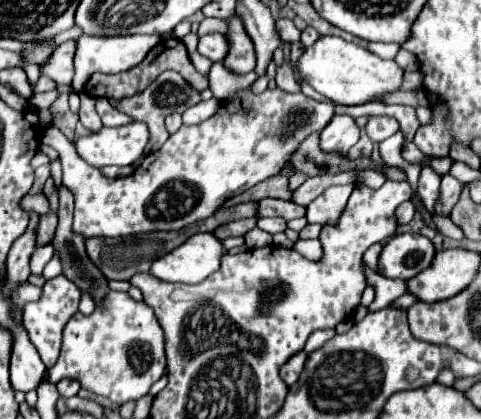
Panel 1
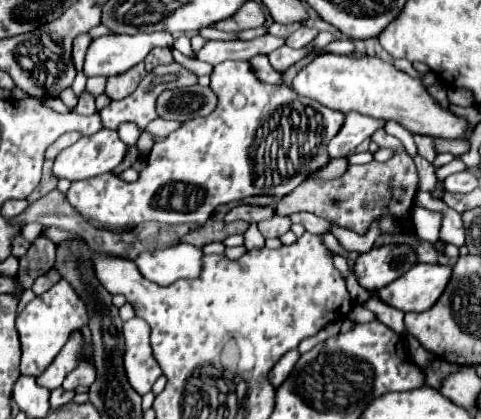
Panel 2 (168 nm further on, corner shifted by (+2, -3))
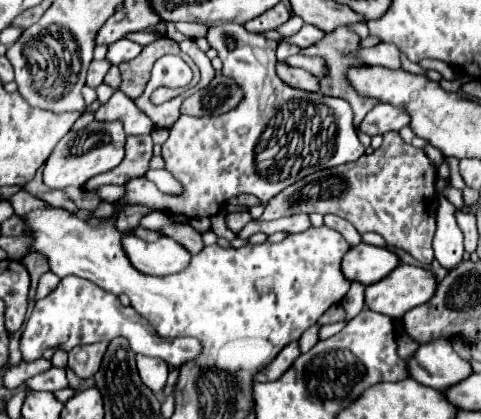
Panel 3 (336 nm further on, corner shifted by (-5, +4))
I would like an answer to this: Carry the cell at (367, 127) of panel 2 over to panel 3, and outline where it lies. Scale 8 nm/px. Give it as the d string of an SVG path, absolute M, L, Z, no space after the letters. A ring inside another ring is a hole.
M376 104L360 122L358 130L368 134L368 136L376 136L376 134L384 134L388 130L400 130L404 126L408 126L410 118L402 108L392 108L390 104Z

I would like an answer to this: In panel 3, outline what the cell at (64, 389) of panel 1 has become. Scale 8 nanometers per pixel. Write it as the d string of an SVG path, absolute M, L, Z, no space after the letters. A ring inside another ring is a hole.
M96 342L90 346L76 346L68 352L68 368L80 378L92 378L102 362L108 342Z

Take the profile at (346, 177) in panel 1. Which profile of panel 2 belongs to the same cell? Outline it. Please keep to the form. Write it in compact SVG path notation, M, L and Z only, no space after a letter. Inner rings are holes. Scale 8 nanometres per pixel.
M383 129L377 131L377 135L371 137L379 147L387 147L395 151L395 157L391 157L385 163L367 163L363 165L350 165L343 175L335 179L319 179L311 177L305 179L299 187L293 189L293 193L281 197L275 205L275 215L293 215L299 211L309 211L315 215L329 219L333 225L351 229L359 235L365 235L369 227L379 221L381 217L391 217L393 221L399 221L401 231L393 235L409 235L413 231L411 223L411 209L415 205L417 195L417 169L413 163L413 157L405 151L403 143L391 135L387 135Z

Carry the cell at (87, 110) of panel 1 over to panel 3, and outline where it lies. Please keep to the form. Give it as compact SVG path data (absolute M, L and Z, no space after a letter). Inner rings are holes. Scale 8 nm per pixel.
M92 60L90 68L88 68L86 84L88 84L90 88L94 88L94 90L96 90L96 88L102 84L104 74L108 72L108 68L110 68L110 62L108 62L108 60Z

